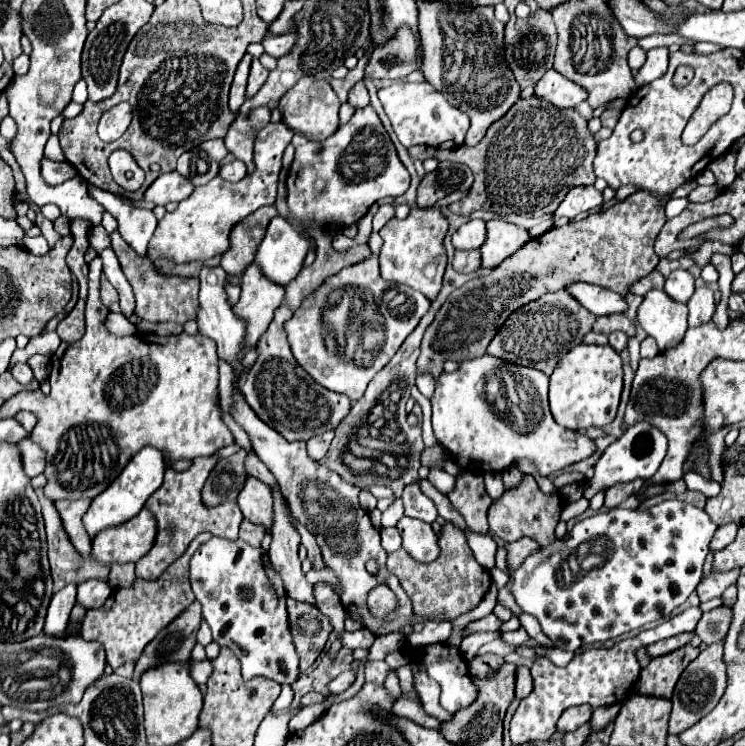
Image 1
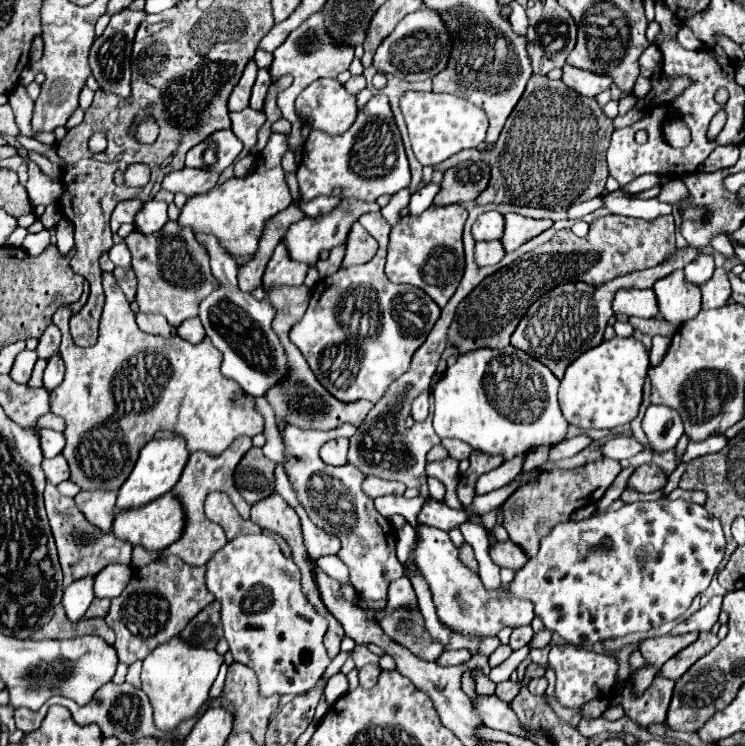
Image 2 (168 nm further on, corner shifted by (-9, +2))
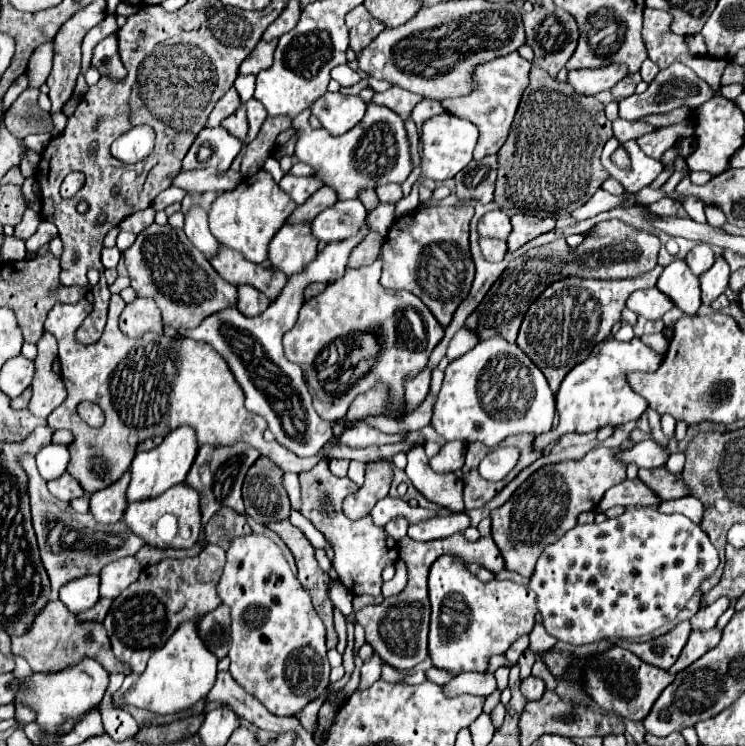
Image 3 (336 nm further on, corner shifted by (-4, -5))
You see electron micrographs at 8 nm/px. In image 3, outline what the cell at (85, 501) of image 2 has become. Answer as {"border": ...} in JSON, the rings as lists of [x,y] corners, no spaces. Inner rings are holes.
{"border":[[[127,470],[121,480],[113,482],[111,486],[91,494],[91,514],[101,524],[113,524],[119,518],[123,518],[127,508],[127,486],[131,480],[131,472]]]}

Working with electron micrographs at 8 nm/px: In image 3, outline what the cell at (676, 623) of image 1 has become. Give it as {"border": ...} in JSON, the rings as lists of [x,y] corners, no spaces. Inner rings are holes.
{"border":[[[721,596],[717,598],[713,604],[709,604],[707,608],[701,608],[693,618],[691,618],[691,628],[693,630],[709,630],[715,628],[719,616],[729,608],[729,598]]]}

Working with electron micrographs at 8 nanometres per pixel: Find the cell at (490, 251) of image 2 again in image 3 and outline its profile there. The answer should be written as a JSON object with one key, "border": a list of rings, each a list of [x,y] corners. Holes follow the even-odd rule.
{"border":[[[481,238],[481,250],[483,250],[483,256],[489,262],[499,262],[499,260],[503,260],[503,256],[507,252],[507,240],[501,240],[501,238]]]}

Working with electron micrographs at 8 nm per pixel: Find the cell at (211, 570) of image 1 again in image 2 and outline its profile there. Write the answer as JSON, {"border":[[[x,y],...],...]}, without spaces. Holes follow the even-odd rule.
{"border":[[[240,535],[218,549],[206,563],[206,587],[222,607],[220,621],[232,657],[234,661],[240,661],[256,671],[260,695],[298,695],[310,691],[318,683],[330,663],[330,657],[322,645],[326,621],[314,611],[300,591],[298,565],[280,551],[278,543],[270,535]]]}

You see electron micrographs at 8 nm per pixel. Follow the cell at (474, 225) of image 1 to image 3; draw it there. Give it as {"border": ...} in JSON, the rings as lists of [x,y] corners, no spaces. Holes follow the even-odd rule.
{"border":[[[491,210],[479,220],[479,234],[489,238],[507,238],[511,234],[511,218],[503,210]]]}

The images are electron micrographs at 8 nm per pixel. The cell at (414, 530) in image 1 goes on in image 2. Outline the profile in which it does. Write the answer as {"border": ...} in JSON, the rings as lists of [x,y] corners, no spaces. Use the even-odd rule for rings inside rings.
{"border":[[[418,525],[418,543],[416,543],[416,565],[422,571],[424,579],[430,585],[432,599],[436,603],[436,613],[440,621],[444,621],[452,631],[462,631],[466,635],[498,635],[502,627],[520,627],[520,625],[530,625],[534,619],[532,603],[524,599],[516,599],[512,595],[504,595],[502,587],[488,591],[480,577],[472,573],[468,567],[464,567],[458,559],[458,549],[450,541],[448,533],[428,527],[428,525]]]}

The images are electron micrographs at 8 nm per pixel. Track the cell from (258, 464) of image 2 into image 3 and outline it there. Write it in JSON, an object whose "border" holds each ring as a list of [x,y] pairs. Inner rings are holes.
{"border":[[[265,456],[247,472],[243,500],[247,516],[263,526],[271,520],[287,520],[291,514],[289,496],[283,488],[283,470]]]}

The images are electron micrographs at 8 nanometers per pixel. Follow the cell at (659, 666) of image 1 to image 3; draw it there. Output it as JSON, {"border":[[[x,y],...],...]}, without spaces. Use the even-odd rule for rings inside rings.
{"border":[[[711,628],[711,630],[693,630],[683,652],[679,654],[677,662],[669,668],[671,674],[681,672],[683,668],[687,668],[689,664],[693,664],[695,660],[699,660],[705,652],[709,652],[711,648],[715,648],[721,640],[721,630],[719,628]]]}

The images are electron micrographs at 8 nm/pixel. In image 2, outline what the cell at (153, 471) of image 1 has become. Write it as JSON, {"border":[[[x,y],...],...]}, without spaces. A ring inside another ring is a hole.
{"border":[[[178,435],[172,437],[172,439],[152,439],[152,441],[148,441],[142,447],[140,457],[138,457],[130,477],[118,489],[118,499],[116,499],[114,513],[120,513],[124,509],[134,509],[134,507],[144,507],[150,501],[158,499],[160,495],[166,495],[178,483],[188,455],[190,453],[184,447],[184,439],[180,439]]]}

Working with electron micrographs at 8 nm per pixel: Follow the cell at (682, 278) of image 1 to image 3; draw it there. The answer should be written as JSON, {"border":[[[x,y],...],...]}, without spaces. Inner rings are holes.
{"border":[[[697,244],[689,254],[687,254],[687,264],[693,270],[693,274],[701,276],[705,270],[709,270],[715,262],[715,254],[709,244]]]}

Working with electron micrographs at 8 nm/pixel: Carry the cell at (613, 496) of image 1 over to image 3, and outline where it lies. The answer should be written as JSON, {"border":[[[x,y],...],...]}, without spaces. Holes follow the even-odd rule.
{"border":[[[641,468],[639,478],[651,490],[655,490],[661,496],[661,500],[675,500],[675,498],[683,498],[691,494],[683,482],[683,476],[671,474],[667,468],[651,468],[651,470]]]}

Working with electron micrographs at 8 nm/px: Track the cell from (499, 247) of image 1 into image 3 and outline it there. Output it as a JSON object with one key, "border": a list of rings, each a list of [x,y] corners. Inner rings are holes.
{"border":[[[515,214],[515,216],[511,216],[511,222],[513,222],[513,232],[507,238],[511,252],[521,248],[529,240],[555,228],[555,218],[537,218],[537,216],[529,216],[529,214]]]}

